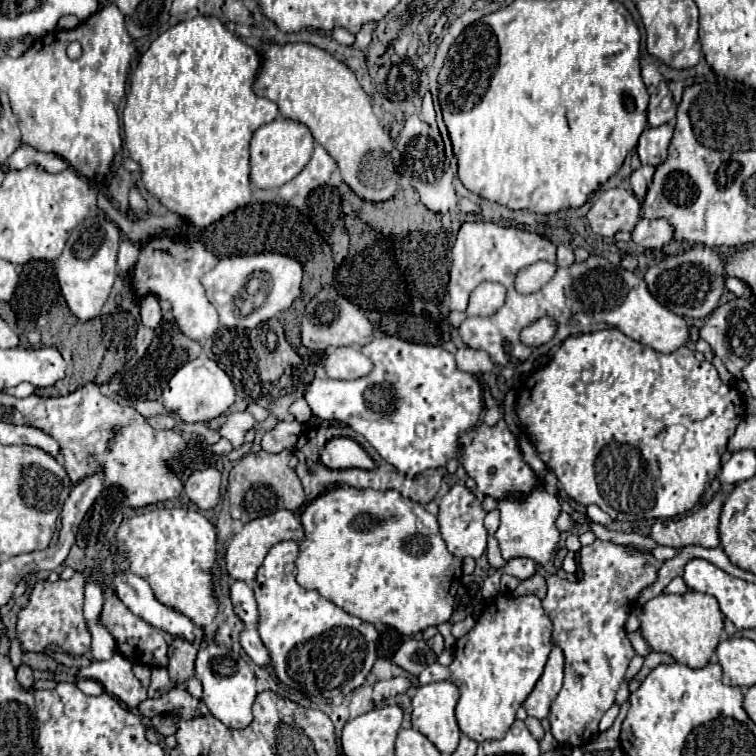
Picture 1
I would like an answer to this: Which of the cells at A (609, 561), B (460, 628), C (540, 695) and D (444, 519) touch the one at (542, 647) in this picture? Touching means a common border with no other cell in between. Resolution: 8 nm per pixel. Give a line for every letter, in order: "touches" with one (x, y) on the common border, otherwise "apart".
A: touches (550, 619)
B: touches (469, 631)
C: touches (539, 677)
D: apart

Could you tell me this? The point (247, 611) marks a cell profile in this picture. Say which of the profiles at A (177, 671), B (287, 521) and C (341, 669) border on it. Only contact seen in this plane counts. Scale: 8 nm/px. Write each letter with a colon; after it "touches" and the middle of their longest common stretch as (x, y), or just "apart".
A: apart
B: touches (242, 580)
C: touches (254, 598)

